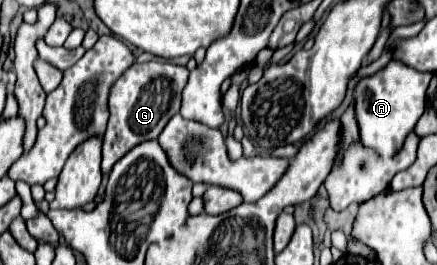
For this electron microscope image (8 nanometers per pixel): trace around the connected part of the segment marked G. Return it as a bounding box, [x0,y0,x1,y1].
[102,61,188,175]

